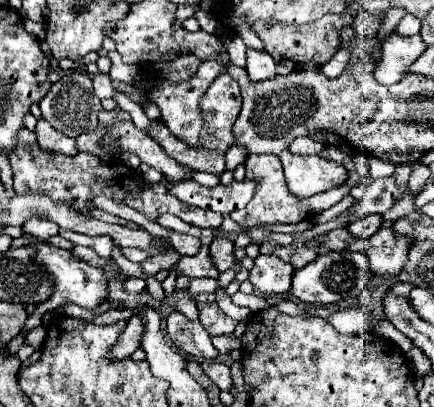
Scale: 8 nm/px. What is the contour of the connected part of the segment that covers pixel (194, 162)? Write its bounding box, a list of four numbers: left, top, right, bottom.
[148,74,242,176]

